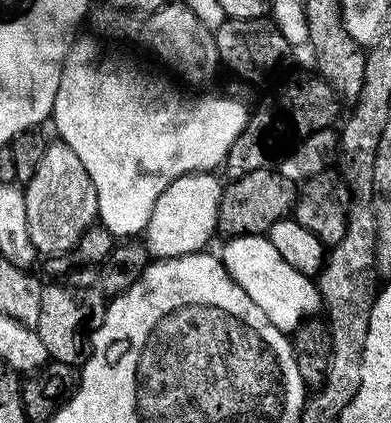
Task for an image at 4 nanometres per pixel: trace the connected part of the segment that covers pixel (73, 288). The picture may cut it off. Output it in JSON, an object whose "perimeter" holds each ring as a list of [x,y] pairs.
{"perimeter":[[[79,267],[75,270],[77,270],[76,273],[69,274],[64,281],[59,281],[56,285],[44,284],[40,321],[37,326],[50,360],[72,367],[78,366],[85,357],[85,345],[83,349],[83,341],[79,338],[83,328],[86,325],[98,327],[102,323],[109,300],[107,293],[103,290],[98,272],[94,268]]]}

